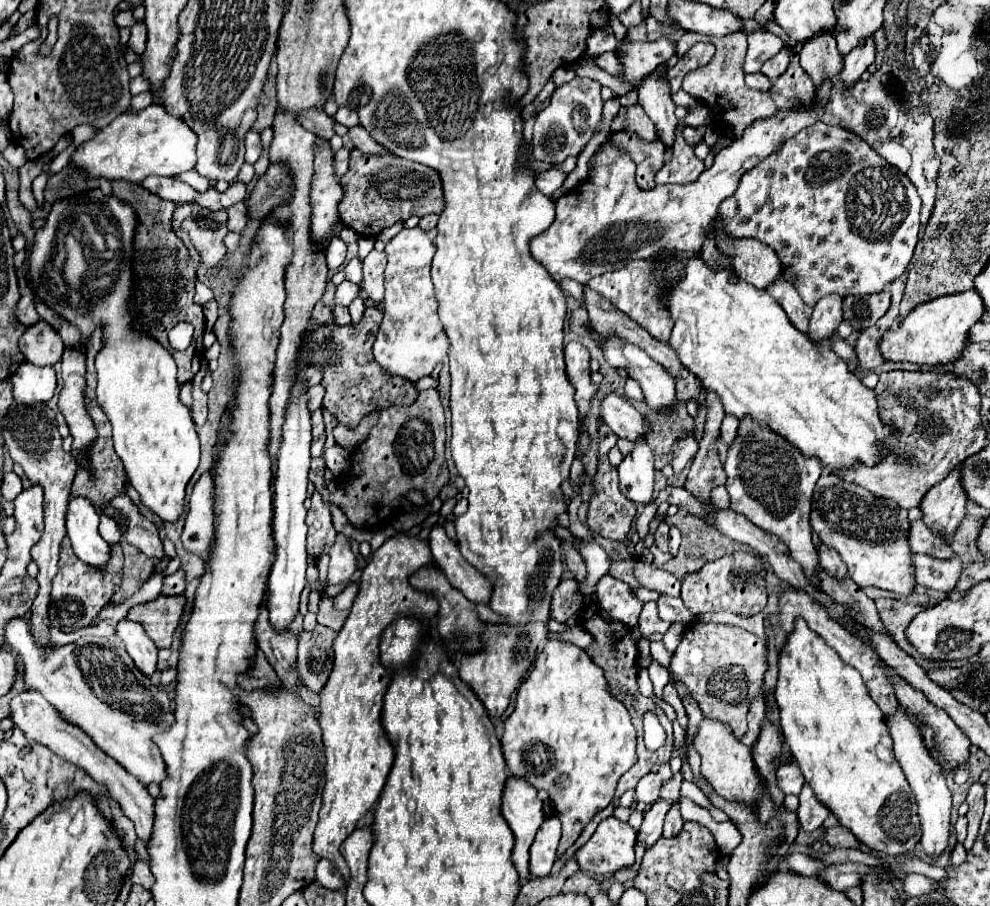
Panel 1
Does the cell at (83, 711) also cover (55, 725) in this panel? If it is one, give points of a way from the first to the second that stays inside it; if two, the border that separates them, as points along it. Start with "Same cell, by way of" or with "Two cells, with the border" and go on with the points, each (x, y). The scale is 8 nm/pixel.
Two cells, with the border (45, 700), (57, 710), (61, 718), (64, 718), (69, 724), (78, 726), (78, 729), (83, 730), (85, 734), (89, 735), (89, 738), (92, 738)

